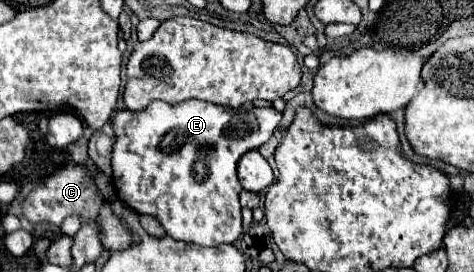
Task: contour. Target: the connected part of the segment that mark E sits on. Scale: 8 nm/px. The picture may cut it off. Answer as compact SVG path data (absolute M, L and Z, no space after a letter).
M186 100L184 104L164 104L164 102L152 102L146 110L142 112L130 112L130 110L120 110L114 120L114 132L116 132L116 142L114 142L114 150L112 150L112 178L114 178L114 188L118 192L118 198L130 206L132 210L136 210L138 214L150 214L154 218L160 220L160 224L166 228L168 236L172 236L174 240L182 240L182 242L192 242L198 246L216 246L216 244L234 244L238 240L238 236L242 234L242 216L240 216L240 202L238 202L238 194L242 190L238 176L236 176L236 162L240 160L240 156L248 150L260 148L262 144L266 144L270 140L270 136L274 134L276 126L282 120L282 112L278 112L276 108L238 108L238 110L228 110L228 108L220 108L214 104L204 104L202 100Z

